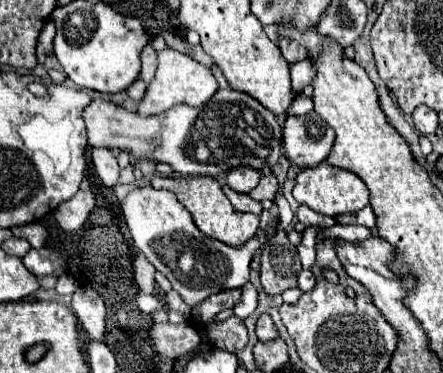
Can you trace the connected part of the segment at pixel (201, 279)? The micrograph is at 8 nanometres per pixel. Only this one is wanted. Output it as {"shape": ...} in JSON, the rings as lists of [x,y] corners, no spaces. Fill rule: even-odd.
{"shape":[[[154,187],[132,189],[122,201],[122,215],[126,219],[134,245],[160,273],[168,277],[172,289],[180,293],[186,305],[196,307],[212,293],[244,287],[248,283],[250,261],[260,247],[256,235],[242,247],[230,247],[222,241],[214,241],[198,231],[190,213],[170,191]]]}

